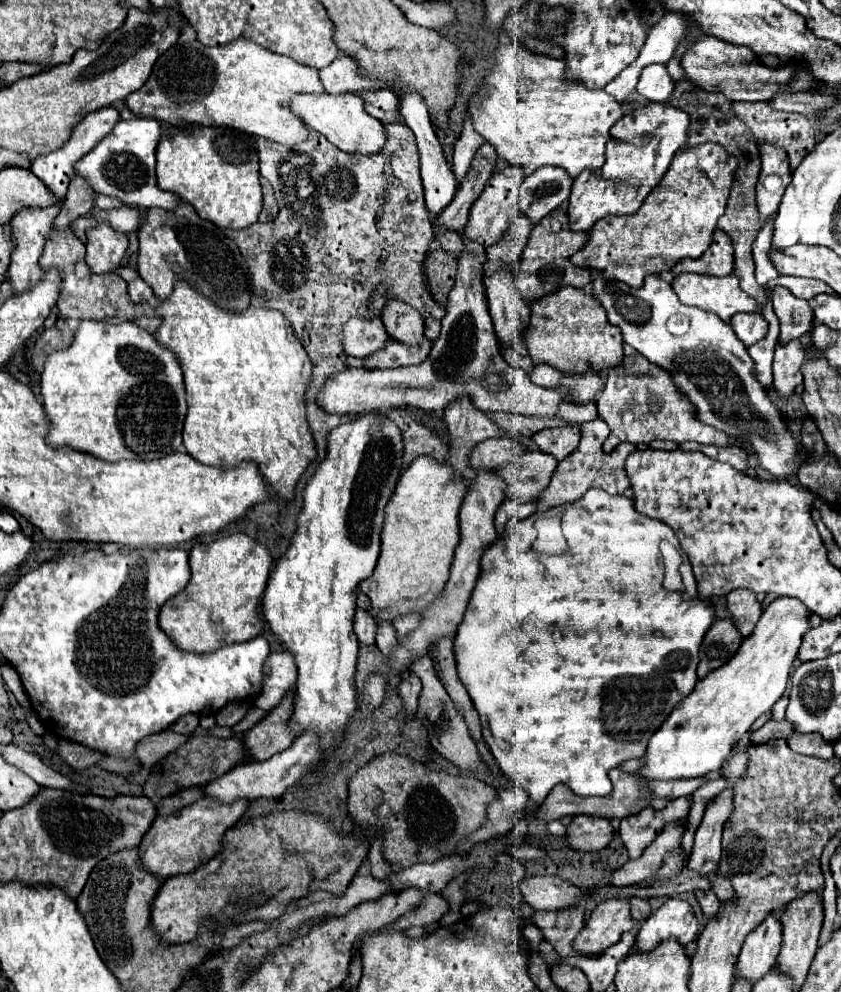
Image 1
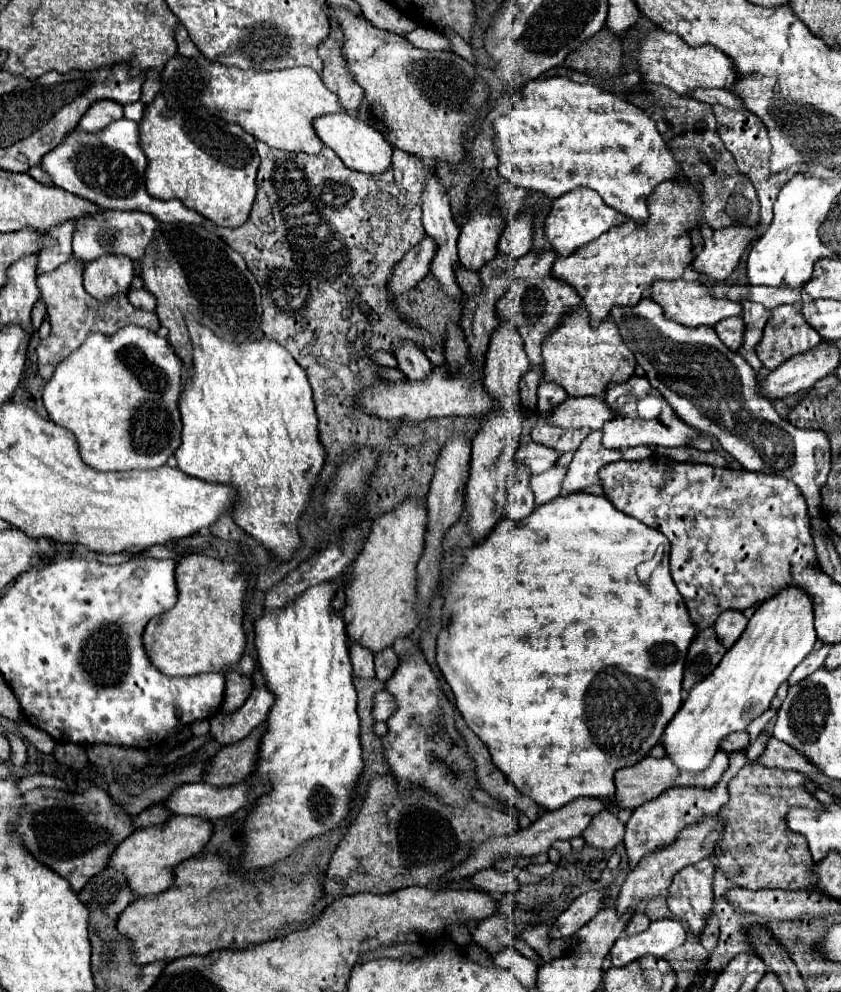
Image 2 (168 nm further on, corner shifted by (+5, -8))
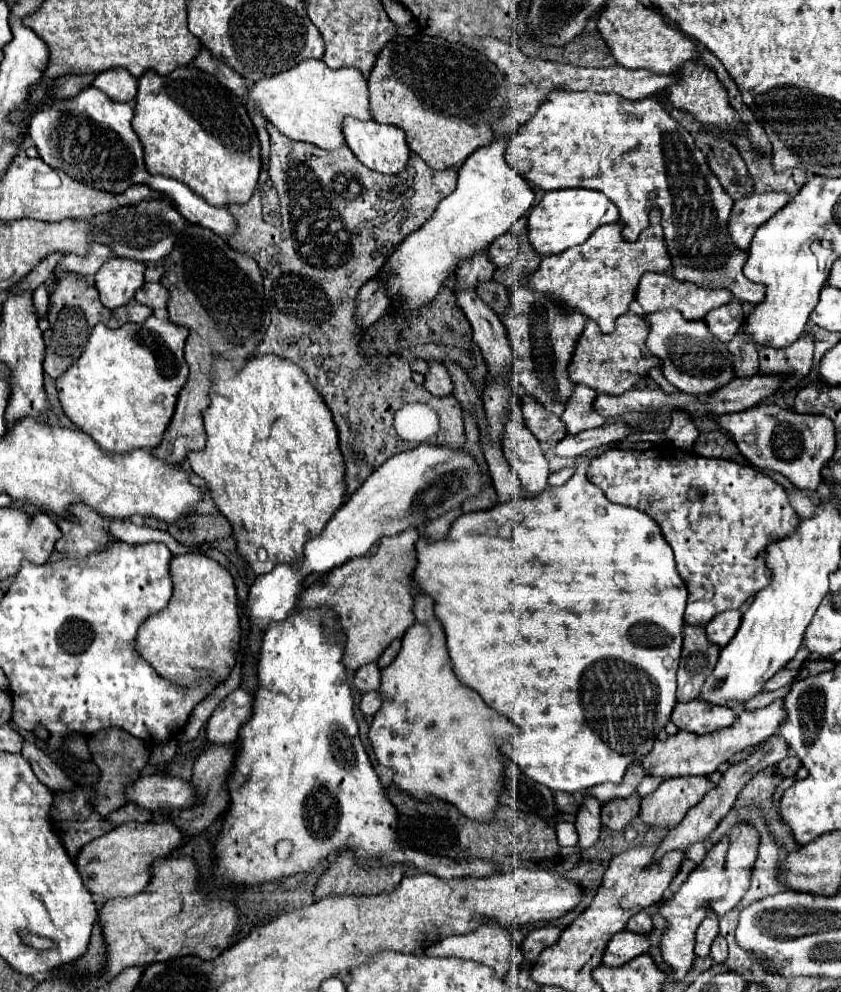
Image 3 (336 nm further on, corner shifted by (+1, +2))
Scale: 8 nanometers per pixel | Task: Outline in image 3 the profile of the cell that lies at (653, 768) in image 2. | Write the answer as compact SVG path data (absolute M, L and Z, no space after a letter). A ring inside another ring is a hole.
M776 699L770 705L754 711L742 711L736 717L736 725L728 729L716 729L716 733L694 735L688 731L678 731L676 735L668 737L666 741L656 741L652 751L642 759L642 767L648 775L670 779L670 777L686 777L686 775L710 775L718 769L720 763L734 759L744 749L754 749L766 737L778 733L780 725L784 723L784 699Z

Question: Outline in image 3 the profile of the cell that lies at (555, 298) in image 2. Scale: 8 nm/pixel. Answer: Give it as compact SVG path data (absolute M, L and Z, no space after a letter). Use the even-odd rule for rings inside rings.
M518 287L512 293L510 311L500 319L508 331L516 355L514 381L522 387L526 395L532 395L532 399L536 399L538 403L558 403L562 409L564 401L568 401L568 395L572 395L572 389L576 387L568 379L566 367L572 359L576 337L580 337L580 333L584 331L584 317L566 317L562 307L554 303L548 295L536 293L528 287Z

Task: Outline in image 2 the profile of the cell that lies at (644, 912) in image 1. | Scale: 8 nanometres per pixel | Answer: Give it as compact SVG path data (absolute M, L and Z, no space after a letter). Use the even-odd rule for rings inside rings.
M634 913L632 919L628 921L626 925L626 935L636 935L636 933L642 933L646 931L650 925L650 919L644 915L644 913Z

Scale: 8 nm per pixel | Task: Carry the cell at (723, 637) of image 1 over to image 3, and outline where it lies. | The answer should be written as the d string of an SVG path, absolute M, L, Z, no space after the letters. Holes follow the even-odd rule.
M694 625L684 627L682 657L680 657L680 667L676 673L678 703L688 703L700 697L700 689L716 665L718 653L720 649L706 639L704 627L694 627Z

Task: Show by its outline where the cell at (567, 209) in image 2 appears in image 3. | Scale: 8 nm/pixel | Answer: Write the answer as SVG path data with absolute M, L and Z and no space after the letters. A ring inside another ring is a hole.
M560 189L548 191L544 199L532 207L528 215L528 241L538 255L558 255L568 247L584 243L598 227L616 223L618 209L600 191L588 189Z

